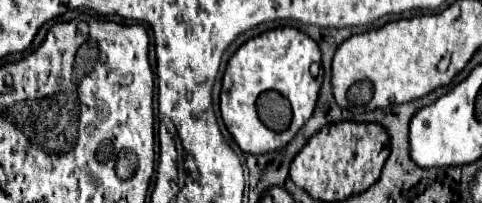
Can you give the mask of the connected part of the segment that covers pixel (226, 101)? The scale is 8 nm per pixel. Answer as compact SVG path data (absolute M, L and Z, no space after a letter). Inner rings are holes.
M290 26L268 30L262 36L256 36L250 42L242 44L234 52L222 78L220 112L226 128L242 152L266 154L280 150L294 138L294 134L302 128L302 124L312 116L316 108L320 82L310 76L308 68L312 62L320 62L320 58L320 46L306 32ZM302 56L306 56L306 60ZM266 90L276 90L284 98L264 100L266 96L262 92Z

